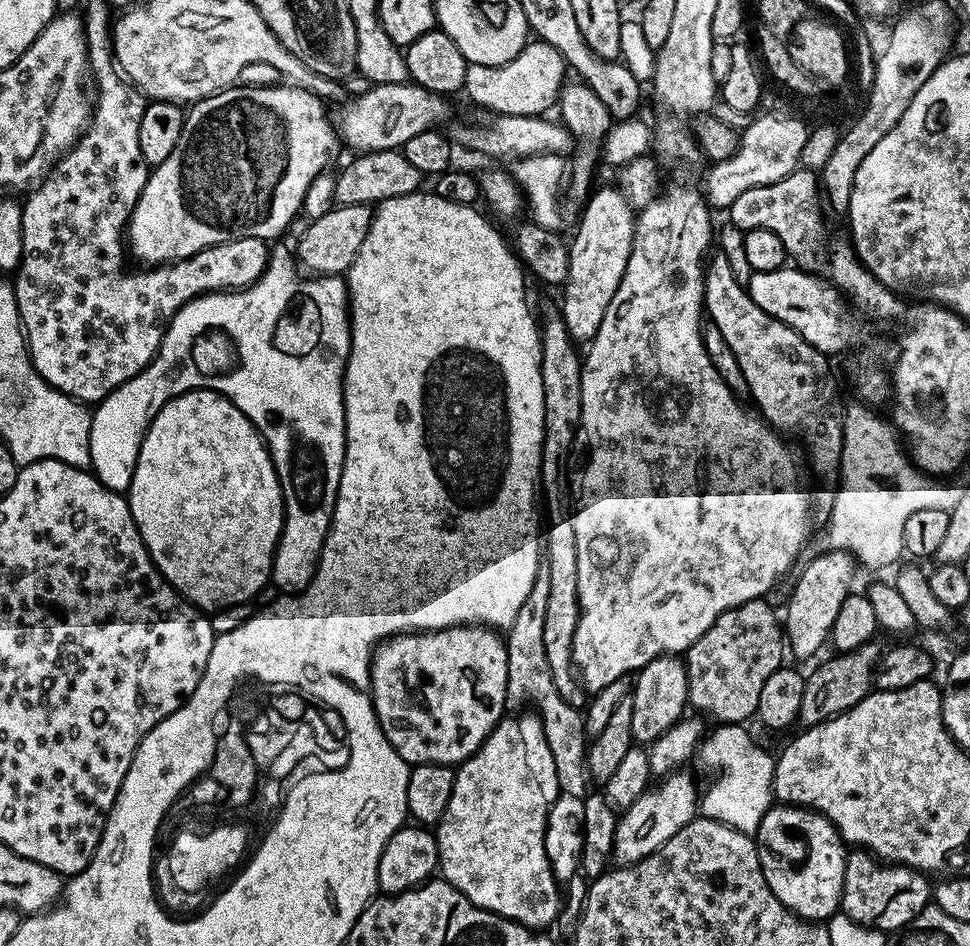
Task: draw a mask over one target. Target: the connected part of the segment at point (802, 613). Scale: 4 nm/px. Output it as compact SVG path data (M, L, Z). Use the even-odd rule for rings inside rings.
M829 549L828 552L810 561L799 576L788 602L788 610L784 613L785 637L792 655L800 660L812 657L831 637L834 619L842 603L850 595L850 584L854 572L858 569L855 557L847 551Z

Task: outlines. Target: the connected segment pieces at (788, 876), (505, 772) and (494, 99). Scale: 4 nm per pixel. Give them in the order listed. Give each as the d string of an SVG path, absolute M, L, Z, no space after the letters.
M777 803L769 808L762 818L758 830L754 833L758 862L770 890L795 916L801 920L827 922L837 915L840 907L840 895L844 885L844 862L846 845L840 838L840 831L818 812L811 808L798 808L790 804Z
M505 715L498 721L480 749L456 768L450 802L434 828L440 855L438 872L462 895L470 898L474 906L505 916L507 920L517 920L530 929L544 930L547 924L557 923L562 905L562 892L547 860L544 845L550 796L544 793L536 777L536 768L528 757L528 736L512 716L515 715Z
M529 42L518 58L500 68L469 64L464 92L478 107L493 108L491 111L501 116L535 116L547 113L547 108L559 101L560 89L566 83L564 72L564 55L559 50L543 42Z

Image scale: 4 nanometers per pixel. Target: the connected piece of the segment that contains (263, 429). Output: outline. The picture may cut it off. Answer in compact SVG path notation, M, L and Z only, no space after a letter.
M273 251L269 255L266 270L250 287L227 292L206 292L203 296L196 296L193 300L181 306L174 314L172 321L166 325L164 337L160 343L160 351L156 353L152 363L147 364L134 378L130 378L125 384L118 386L105 400L101 400L99 404L95 405L92 412L92 429L90 430L88 449L92 455L90 468L94 475L110 490L121 494L127 493L134 474L134 466L138 462L140 443L150 426L150 422L158 414L158 410L162 410L162 406L166 406L166 402L170 402L175 396L180 396L183 392L192 392L196 388L208 388L211 392L222 393L227 400L234 402L234 406L238 406L238 410L242 410L242 414L246 414L246 418L250 418L250 422L264 437L264 445L267 446L270 458L274 462L274 470L278 474L280 489L284 495L284 528L280 531L280 543L276 545L276 555L272 558L270 580L273 585L277 584L284 591L281 593L299 594L311 584L316 573L316 566L320 562L320 551L324 545L328 528L332 524L340 475L344 469L344 455L346 454L344 368L348 364L348 355L352 349L352 322L347 283L339 276L302 274L293 253L288 252Z

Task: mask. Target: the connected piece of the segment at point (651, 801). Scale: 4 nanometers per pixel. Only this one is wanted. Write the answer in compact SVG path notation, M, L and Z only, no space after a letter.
M677 770L668 773L659 781L657 786L649 787L628 808L623 809L622 815L616 821L616 837L612 843L611 859L617 865L637 864L642 858L646 858L658 846L662 846L682 826L686 826L698 816L698 788L692 781L688 770Z

